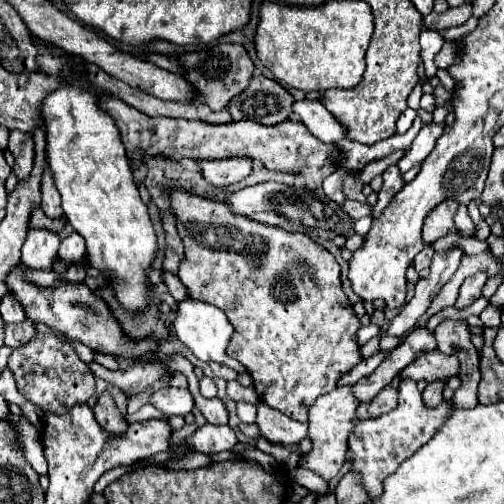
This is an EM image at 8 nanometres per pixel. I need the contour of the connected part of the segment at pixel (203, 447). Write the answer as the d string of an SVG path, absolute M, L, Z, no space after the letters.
M204 424L188 440L190 448L204 452L204 454L232 450L236 444L238 444L238 438L230 426L214 426L214 424Z

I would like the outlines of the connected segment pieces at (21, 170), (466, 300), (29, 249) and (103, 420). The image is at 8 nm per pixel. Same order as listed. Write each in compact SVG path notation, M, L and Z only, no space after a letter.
M12 130L6 150L12 152L12 156L16 158L12 170L18 176L18 180L28 178L30 170L34 166L34 142L32 142L32 136L26 134L26 132L20 132L20 130Z
M478 274L474 278L466 278L466 282L460 286L460 294L458 294L458 300L456 300L454 306L456 308L470 306L476 298L480 298L484 282L486 282L486 278L482 278L482 274Z
M46 228L28 230L28 238L22 246L22 262L36 270L48 270L60 248L60 236Z
M108 392L100 394L98 398L98 404L94 406L94 416L100 424L100 428L104 428L108 434L114 434L114 436L120 436L126 432L128 428L128 422L124 420L124 416L118 412L112 396Z

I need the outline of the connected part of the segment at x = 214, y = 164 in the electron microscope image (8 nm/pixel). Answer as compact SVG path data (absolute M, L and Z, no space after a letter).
M218 158L218 160L198 160L198 166L212 186L230 186L246 178L252 170L250 158Z

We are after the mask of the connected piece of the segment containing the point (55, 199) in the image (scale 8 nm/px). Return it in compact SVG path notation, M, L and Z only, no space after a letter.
M44 172L44 178L42 178L42 206L44 214L50 218L50 220L62 220L64 212L60 208L60 194L58 190L54 190L54 180L50 178L50 172Z

